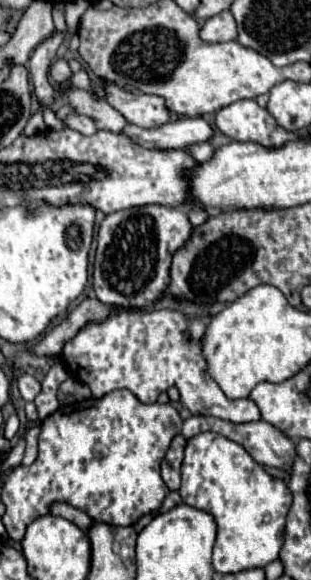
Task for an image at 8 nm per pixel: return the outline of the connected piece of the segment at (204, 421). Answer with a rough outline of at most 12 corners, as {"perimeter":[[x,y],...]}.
{"perimeter":[[184,420],[182,436],[212,430],[244,446],[262,466],[290,468],[294,440],[264,420]]}

